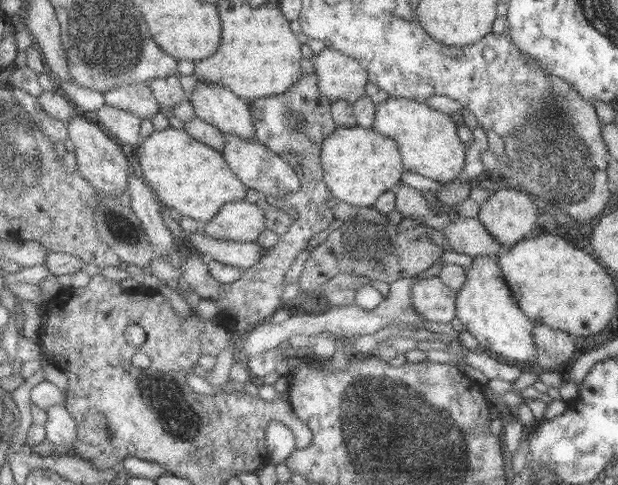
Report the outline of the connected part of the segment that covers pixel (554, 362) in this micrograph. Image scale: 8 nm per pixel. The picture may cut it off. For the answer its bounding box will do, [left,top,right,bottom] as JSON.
[533,323,579,371]

